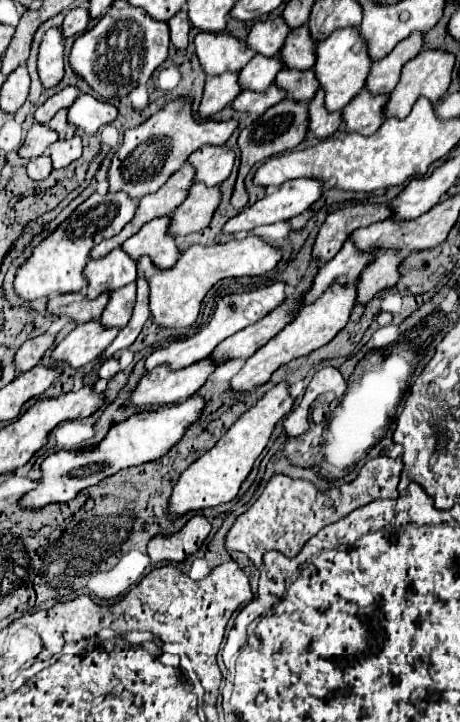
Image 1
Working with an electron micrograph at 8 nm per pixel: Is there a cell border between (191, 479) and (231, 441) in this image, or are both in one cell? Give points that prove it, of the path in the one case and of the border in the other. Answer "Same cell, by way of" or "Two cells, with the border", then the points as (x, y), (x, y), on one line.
Same cell, by way of (219, 465)

